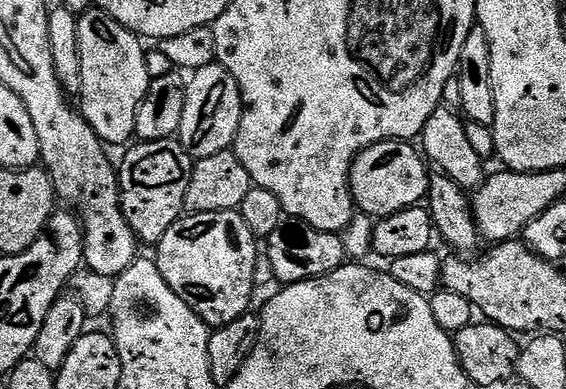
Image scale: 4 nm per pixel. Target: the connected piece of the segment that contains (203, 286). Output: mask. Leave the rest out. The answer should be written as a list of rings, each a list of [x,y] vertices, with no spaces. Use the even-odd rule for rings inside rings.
[[[214,211],[213,213],[188,213],[182,215],[174,223],[174,227],[170,227],[170,231],[166,231],[166,235],[162,235],[162,239],[154,246],[154,260],[159,271],[162,273],[166,283],[170,285],[171,291],[174,291],[192,308],[201,319],[212,329],[221,329],[226,323],[234,323],[234,319],[238,319],[242,314],[249,312],[252,301],[252,293],[257,292],[257,287],[254,281],[254,269],[256,256],[258,254],[258,238],[250,231],[250,227],[246,227],[246,223],[242,219],[242,215],[238,211]]]

